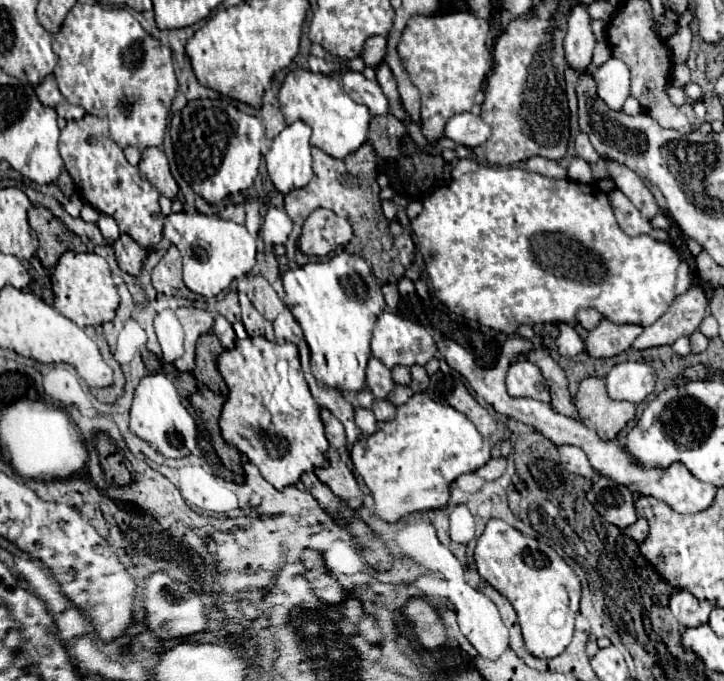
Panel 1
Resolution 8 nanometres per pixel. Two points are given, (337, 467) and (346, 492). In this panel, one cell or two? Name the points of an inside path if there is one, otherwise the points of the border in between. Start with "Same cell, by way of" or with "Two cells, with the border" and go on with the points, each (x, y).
Same cell, by way of (339, 480)

